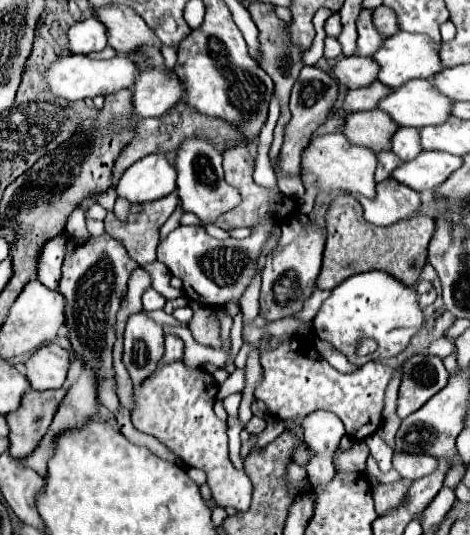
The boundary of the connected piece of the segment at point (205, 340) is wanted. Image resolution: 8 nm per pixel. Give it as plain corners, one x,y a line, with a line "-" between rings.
190,301
190,307
194,311
192,321
188,323
188,329
192,331
192,337
196,343
222,349
222,337
220,337
220,323
214,319
214,309
202,305
200,301

